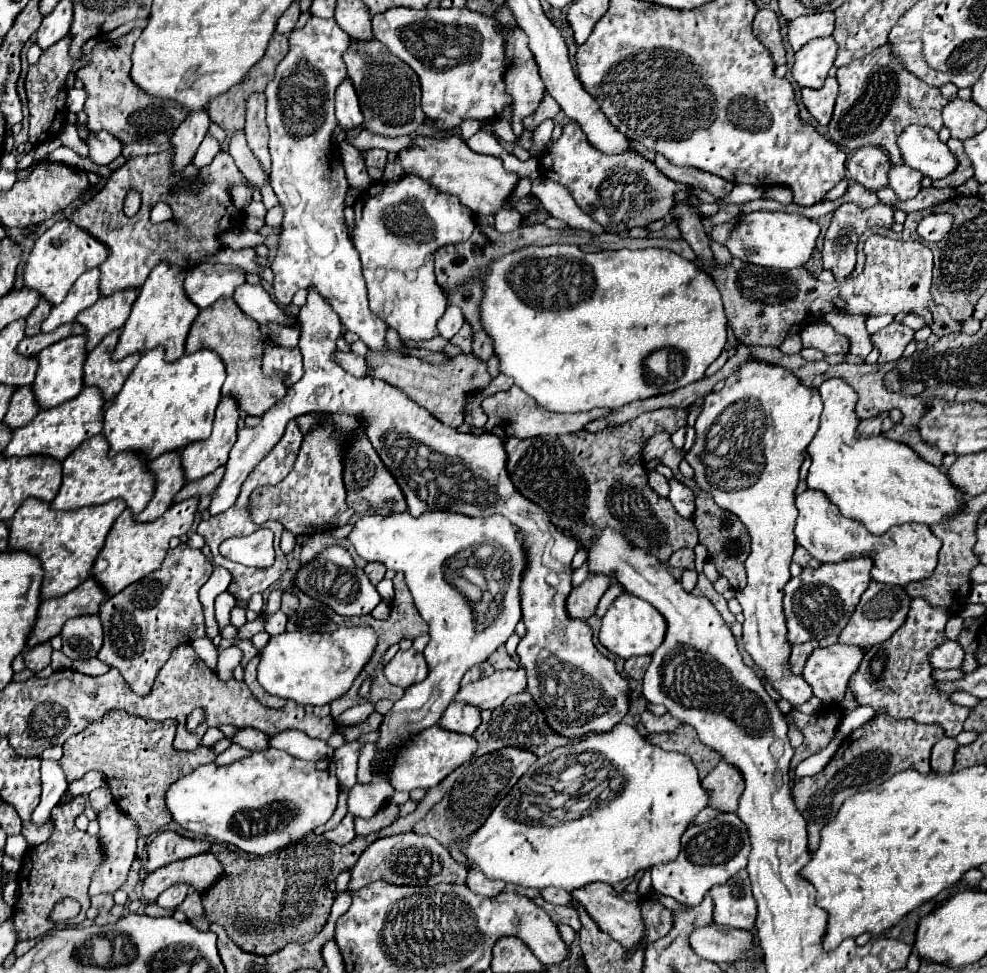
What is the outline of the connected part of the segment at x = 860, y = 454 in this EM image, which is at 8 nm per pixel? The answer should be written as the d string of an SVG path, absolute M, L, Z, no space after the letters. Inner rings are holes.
M829 379L819 387L819 395L823 399L821 427L807 447L811 457L807 473L809 489L823 491L845 517L861 521L877 535L883 535L891 525L913 521L933 525L963 507L947 475L921 459L909 445L891 441L885 435L857 435L861 419L855 413L857 393L851 385L843 379Z

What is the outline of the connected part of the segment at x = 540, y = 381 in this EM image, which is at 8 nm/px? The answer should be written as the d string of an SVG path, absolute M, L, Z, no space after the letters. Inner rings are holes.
M567 243L527 245L527 247L521 247L509 255L499 257L497 261L489 263L487 273L483 275L481 283L483 283L483 299L479 303L481 325L483 325L483 331L493 339L493 353L499 359L499 371L503 375L511 377L519 389L523 389L529 397L533 397L547 411L575 413L575 411L589 411L593 407L615 409L615 407L623 407L623 405L639 401L639 399L649 399L655 395L671 393L679 387L685 387L689 383L703 379L705 369L721 355L725 341L727 341L727 317L723 311L721 293L715 287L713 279L709 275L705 275L703 271L697 271L697 267L691 261L687 261L667 249L643 249L643 251L621 249L621 251L585 253L577 245L567 245ZM657 351L667 351L667 367L671 371L671 375L667 375L667 381L665 379L647 381L645 359Z

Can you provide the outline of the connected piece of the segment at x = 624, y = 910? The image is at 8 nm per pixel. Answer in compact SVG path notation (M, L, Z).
M591 883L589 887L581 887L581 889L573 891L573 897L587 909L589 917L599 925L599 929L605 931L607 935L611 935L625 949L635 949L635 947L645 949L645 945L643 945L645 923L643 923L641 913L639 913L641 895L637 895L637 893L619 893L617 895L611 885Z

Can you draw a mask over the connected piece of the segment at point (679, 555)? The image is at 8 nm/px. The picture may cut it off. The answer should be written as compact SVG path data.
M679 549L677 553L673 553L673 557L669 559L671 567L679 567L679 569L693 569L695 561L695 553L693 549Z

